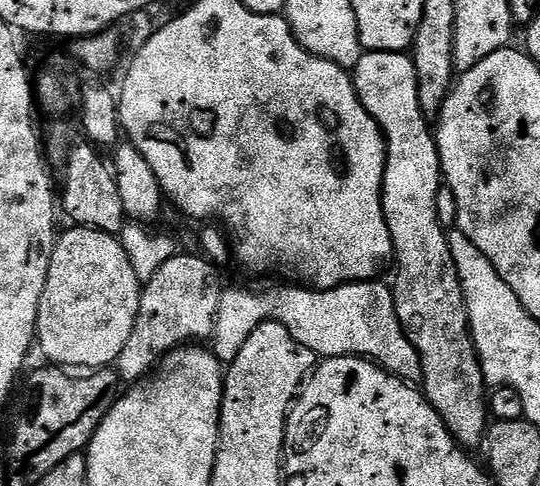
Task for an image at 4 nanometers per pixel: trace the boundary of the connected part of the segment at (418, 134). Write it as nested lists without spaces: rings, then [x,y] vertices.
[[[371,50],[362,53],[357,65],[352,67],[351,77],[363,108],[381,127],[385,145],[381,203],[393,241],[395,266],[397,262],[397,283],[392,283],[391,286],[393,303],[397,306],[397,319],[400,320],[410,344],[417,349],[421,357],[425,399],[437,409],[453,437],[462,446],[474,448],[473,446],[479,445],[480,442],[482,445],[487,438],[487,414],[482,406],[487,398],[487,383],[469,329],[469,306],[465,302],[465,290],[461,287],[457,265],[449,247],[449,234],[441,227],[442,215],[437,206],[437,194],[443,185],[440,153],[437,150],[434,131],[431,126],[429,130],[428,124],[425,123],[427,115],[419,100],[415,64],[412,57],[405,52]]]

